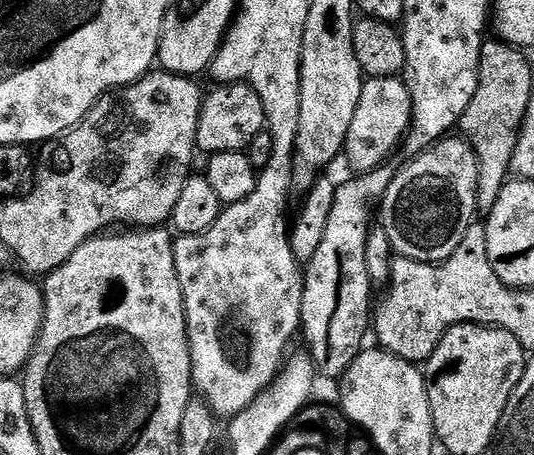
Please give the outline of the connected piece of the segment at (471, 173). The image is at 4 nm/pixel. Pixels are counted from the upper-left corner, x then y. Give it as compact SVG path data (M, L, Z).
M443 138L437 145L417 154L401 170L395 172L388 183L388 191L380 198L382 220L380 226L387 232L390 246L399 257L410 257L413 261L441 263L447 261L464 243L464 235L475 224L474 213L478 208L478 156L465 138Z

